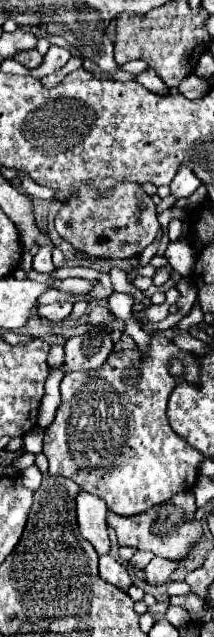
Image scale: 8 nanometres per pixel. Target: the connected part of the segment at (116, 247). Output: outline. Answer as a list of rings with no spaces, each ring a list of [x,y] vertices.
[[[119,183],[109,197],[99,199],[91,187],[83,185],[79,193],[67,201],[55,219],[57,233],[75,249],[103,259],[137,257],[153,243],[159,231],[155,203],[137,183]]]

